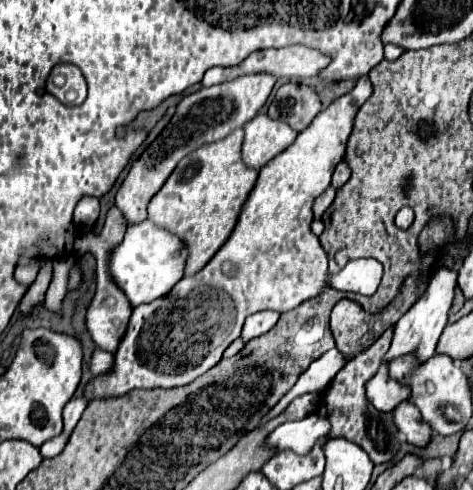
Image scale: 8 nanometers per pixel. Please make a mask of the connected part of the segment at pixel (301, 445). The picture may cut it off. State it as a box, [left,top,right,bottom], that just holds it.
[268,413,330,453]

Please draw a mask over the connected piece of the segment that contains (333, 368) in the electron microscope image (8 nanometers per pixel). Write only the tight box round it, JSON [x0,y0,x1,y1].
[264,349,344,421]

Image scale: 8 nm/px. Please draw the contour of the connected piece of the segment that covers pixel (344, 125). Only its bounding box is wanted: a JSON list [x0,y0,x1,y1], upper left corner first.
[84,77,382,401]

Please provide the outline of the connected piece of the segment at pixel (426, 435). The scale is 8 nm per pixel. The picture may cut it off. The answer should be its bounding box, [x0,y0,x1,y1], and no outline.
[394,401,432,447]

